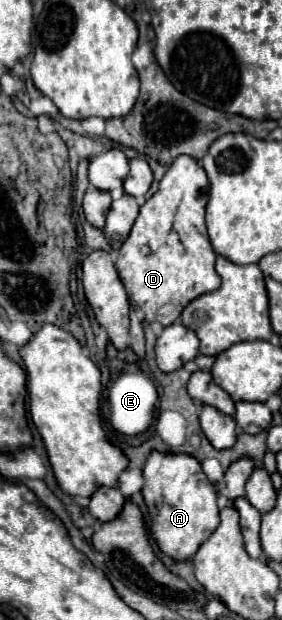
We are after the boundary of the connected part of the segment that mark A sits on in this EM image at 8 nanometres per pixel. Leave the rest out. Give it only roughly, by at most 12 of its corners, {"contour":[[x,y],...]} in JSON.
{"contour":[[152,451],[150,533],[190,559],[220,523],[216,487],[192,455]]}

